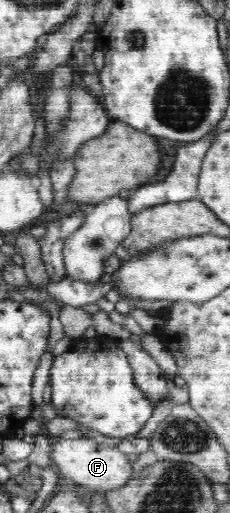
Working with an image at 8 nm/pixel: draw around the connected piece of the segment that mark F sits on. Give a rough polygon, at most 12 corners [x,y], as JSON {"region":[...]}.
{"region":[[67,435],[52,444],[62,479],[107,493],[132,479],[117,446]]}

